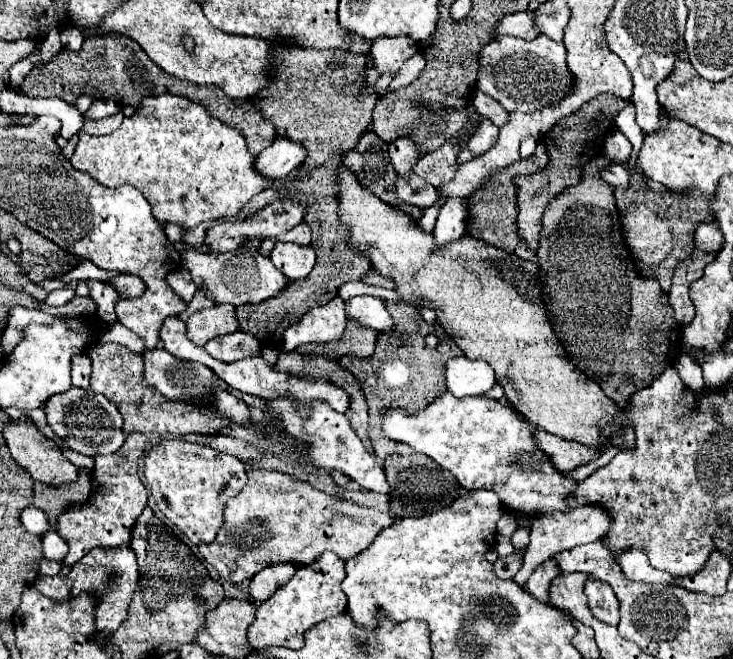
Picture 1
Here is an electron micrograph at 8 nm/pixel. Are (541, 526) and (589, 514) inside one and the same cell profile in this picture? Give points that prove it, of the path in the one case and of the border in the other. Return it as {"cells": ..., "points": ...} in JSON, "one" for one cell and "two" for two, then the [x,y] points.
{"cells":"one","points":[[543,525]]}

